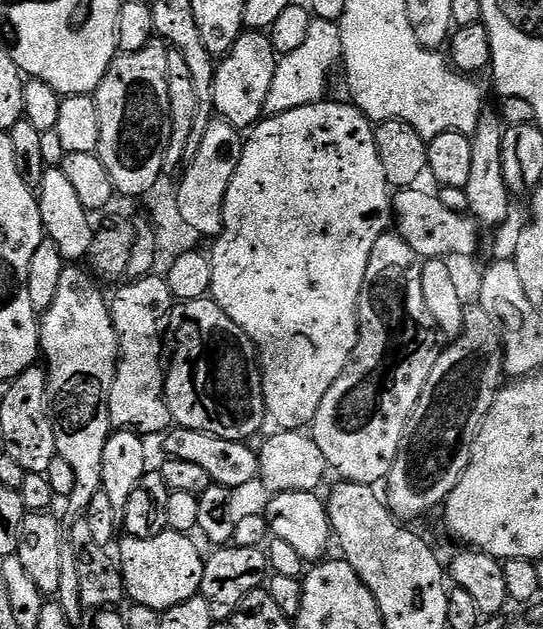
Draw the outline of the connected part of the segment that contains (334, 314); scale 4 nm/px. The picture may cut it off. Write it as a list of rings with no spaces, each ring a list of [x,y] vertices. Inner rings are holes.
[[[329,100],[299,107],[277,117],[266,116],[252,126],[235,179],[231,179],[231,187],[227,187],[221,234],[212,242],[211,248],[211,300],[227,311],[257,346],[265,411],[281,431],[301,431],[312,426],[315,411],[319,411],[319,403],[323,403],[323,395],[331,391],[335,379],[339,379],[353,356],[367,263],[371,251],[375,251],[375,239],[384,235],[394,220],[391,187],[387,175],[383,175],[383,163],[379,163],[374,126],[352,104],[336,105]],[[269,201],[305,205],[309,217],[325,217],[325,261],[321,261],[325,269],[317,269],[321,277],[317,277],[313,289],[309,289],[305,273],[293,273],[293,269],[289,269],[289,253],[293,253],[293,249],[285,245],[285,241],[289,241],[285,229],[273,229],[269,241],[257,237],[257,221],[273,213]]]

